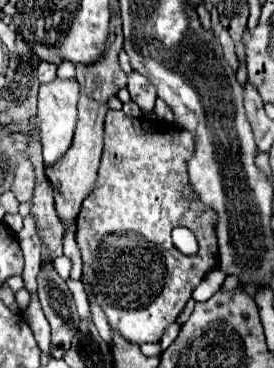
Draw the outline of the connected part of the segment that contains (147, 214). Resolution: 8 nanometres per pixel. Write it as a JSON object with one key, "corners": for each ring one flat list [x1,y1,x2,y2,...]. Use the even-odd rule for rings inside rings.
{"corners":[[107,111,107,117,105,117,105,147,103,147,103,157,101,157,101,165,99,165,99,177,97,177,97,189,83,201,83,207,81,207,81,213,77,217,77,233,75,233,75,239,77,239,77,245,81,249,81,255,83,255,83,277,81,281,85,281,87,287,91,287,91,295,95,299,95,303,103,309,109,325,123,337,127,339,129,343,135,343,135,345,143,345,143,343,159,343,165,327,169,323,173,323,185,303,191,299,191,293,193,289,205,279,205,275,209,271,213,271,217,267,217,237,213,233,213,221,217,221,217,217,213,217,213,211,211,209,205,209,201,205,201,201,197,201,197,197,193,197,193,191,191,191,191,185,189,185,189,177,187,177,187,169,185,169,185,161,189,159,189,153,193,153,193,135,191,133,185,133,183,129,175,127,175,125,165,125,165,121,155,121,155,127,151,121,147,119,137,119,137,117,129,117,125,115,123,111],[175,225,181,225,181,227,187,227,195,233,197,241,199,241,199,251,197,255,193,257,187,257,183,255,181,251,177,251,177,247,173,245,171,241,171,229]]}

